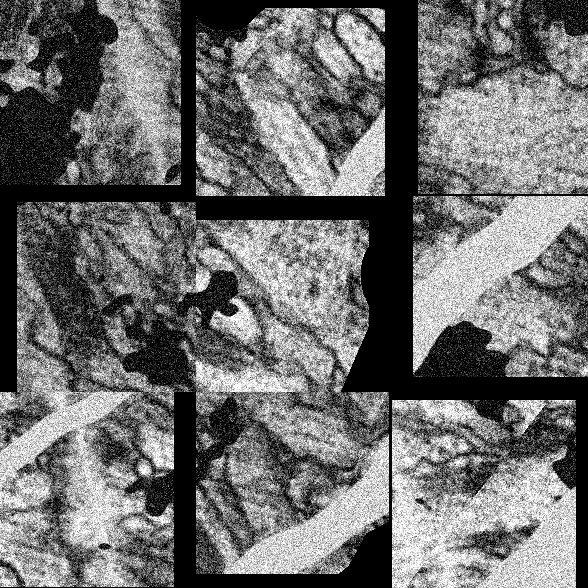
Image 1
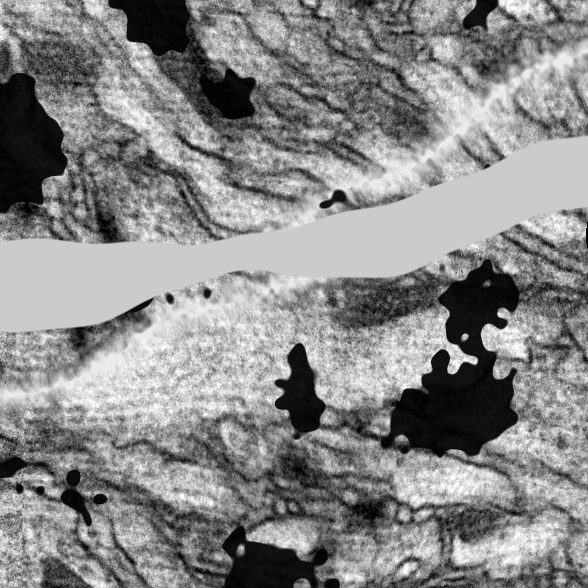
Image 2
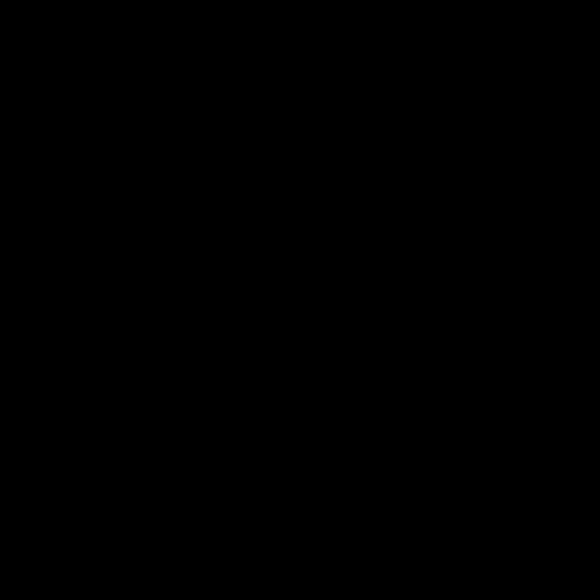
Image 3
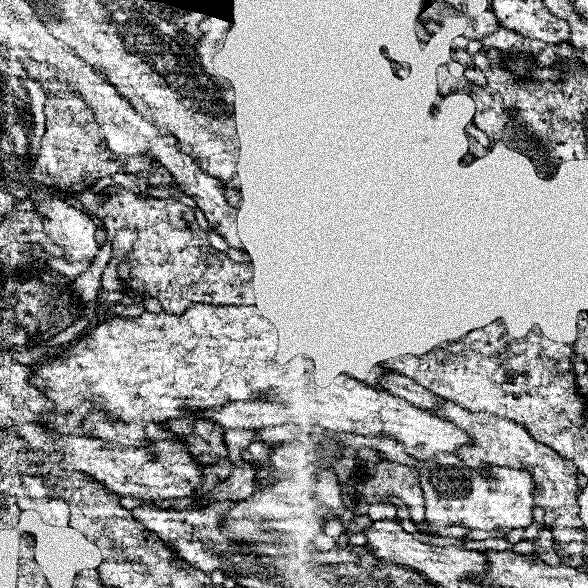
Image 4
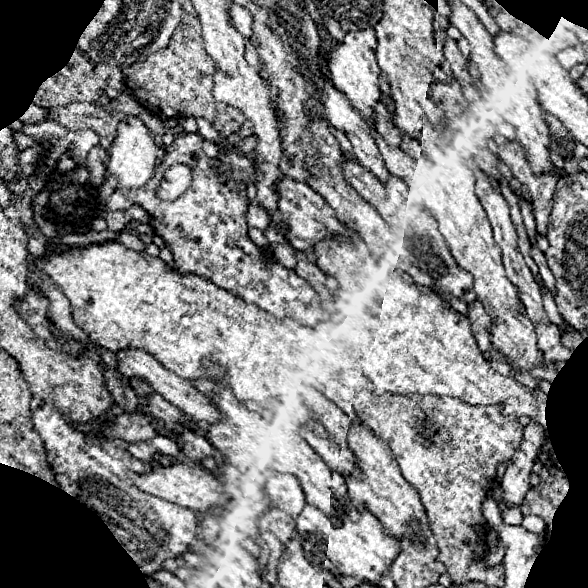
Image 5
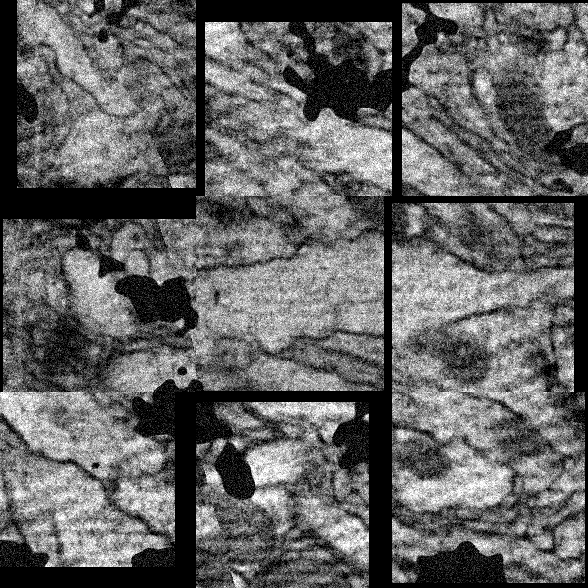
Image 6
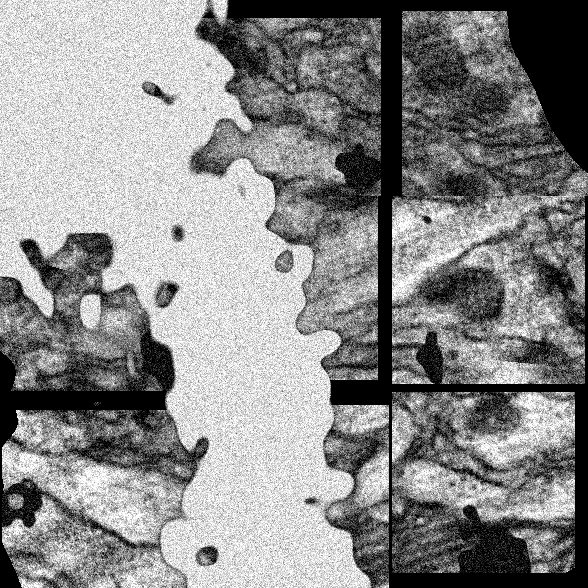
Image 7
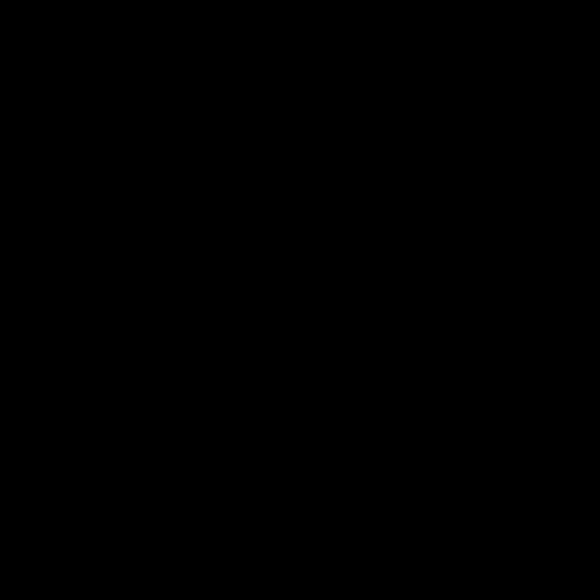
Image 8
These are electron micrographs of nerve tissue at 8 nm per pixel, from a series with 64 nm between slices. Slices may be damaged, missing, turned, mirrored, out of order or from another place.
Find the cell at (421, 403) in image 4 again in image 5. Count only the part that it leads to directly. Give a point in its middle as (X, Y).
(319, 440)

